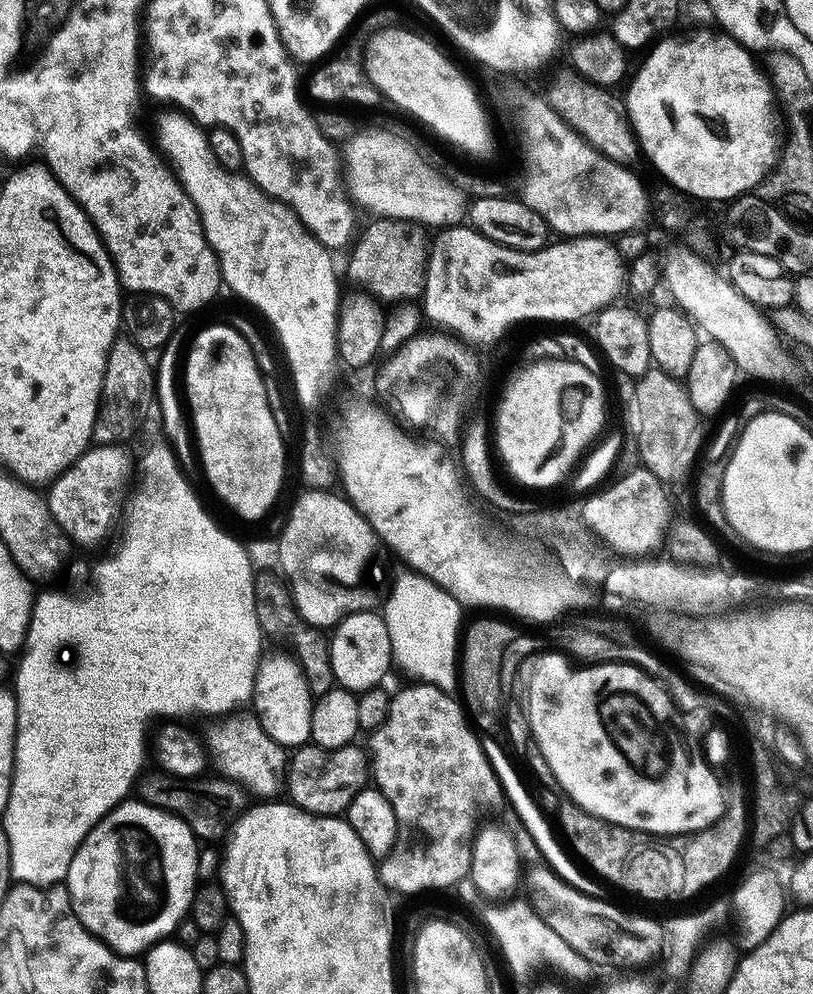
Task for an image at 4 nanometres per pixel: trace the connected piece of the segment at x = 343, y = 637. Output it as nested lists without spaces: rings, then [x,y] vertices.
[[[379,611],[355,612],[341,620],[335,628],[331,629],[328,640],[328,662],[332,667],[331,677],[339,687],[346,688],[350,692],[362,693],[371,688],[380,687],[384,675],[391,673],[394,668],[390,635],[386,628],[386,622]]]

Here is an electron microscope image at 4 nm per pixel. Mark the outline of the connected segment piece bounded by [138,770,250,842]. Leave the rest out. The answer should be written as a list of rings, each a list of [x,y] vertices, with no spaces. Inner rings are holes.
[[[159,770],[150,772],[139,781],[139,799],[143,800],[145,804],[161,808],[163,812],[169,812],[182,818],[182,822],[186,822],[192,833],[201,841],[223,841],[226,830],[231,829],[236,819],[249,807],[249,797],[237,781],[227,778],[219,778],[220,780],[208,780],[209,778],[180,780],[177,776],[169,776],[168,773]]]

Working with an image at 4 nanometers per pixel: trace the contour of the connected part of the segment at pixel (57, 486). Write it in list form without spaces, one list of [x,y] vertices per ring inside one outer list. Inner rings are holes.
[[[114,444],[89,447],[65,472],[51,481],[49,492],[46,492],[48,509],[69,541],[92,544],[102,539],[111,526],[112,487],[124,476],[124,450]]]

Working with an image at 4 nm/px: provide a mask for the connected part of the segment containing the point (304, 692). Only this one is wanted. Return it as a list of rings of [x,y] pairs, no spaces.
[[[291,655],[272,656],[261,659],[256,670],[256,681],[252,687],[251,707],[254,709],[256,721],[266,730],[266,734],[285,750],[295,750],[302,744],[309,743],[310,718],[314,697],[308,689],[308,679],[300,665],[292,659]]]

